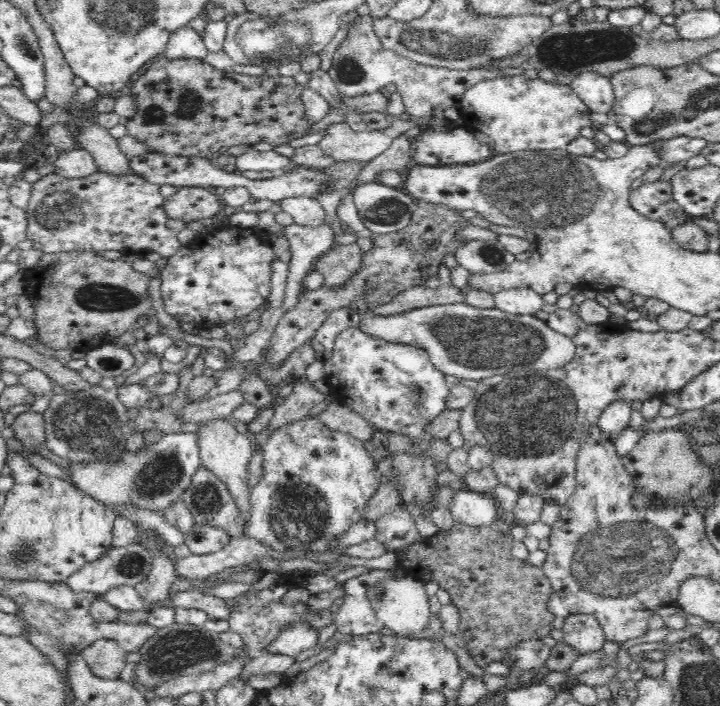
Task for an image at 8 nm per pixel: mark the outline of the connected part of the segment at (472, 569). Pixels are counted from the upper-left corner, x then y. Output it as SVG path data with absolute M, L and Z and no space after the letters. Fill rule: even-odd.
M498 519L487 527L473 527L463 522L454 522L447 530L439 530L434 536L420 537L397 553L396 568L406 577L420 581L436 582L440 588L450 592L451 603L460 613L459 635L465 640L466 647L478 667L485 668L490 663L501 661L509 667L518 686L528 688L532 684L542 684L544 668L522 669L516 665L510 652L528 640L538 640L551 635L550 622L555 616L547 609L551 598L552 585L543 567L530 565L529 561L518 560L512 556L511 528Z

